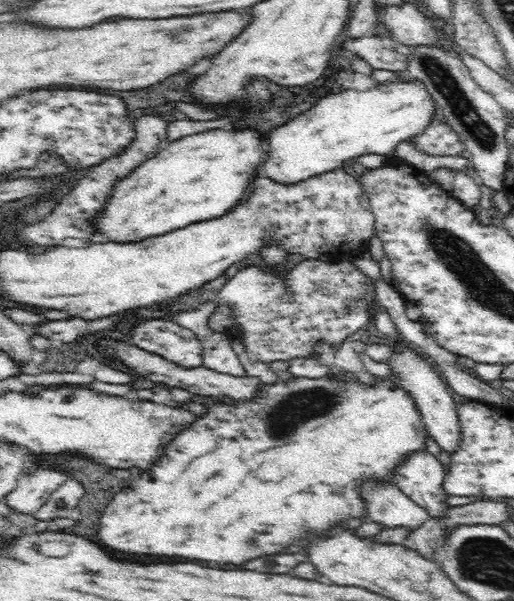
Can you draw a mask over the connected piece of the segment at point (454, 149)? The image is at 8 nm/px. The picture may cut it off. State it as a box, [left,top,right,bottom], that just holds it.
[411,120,465,156]

